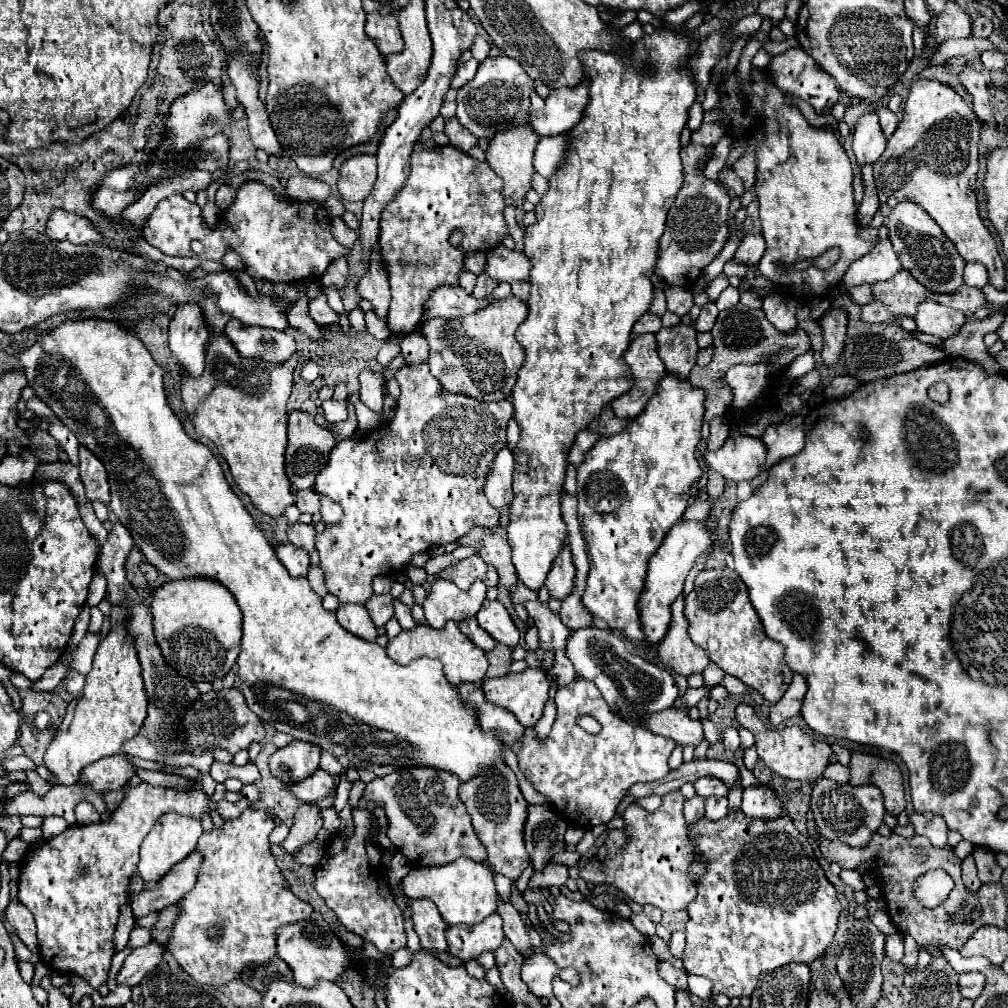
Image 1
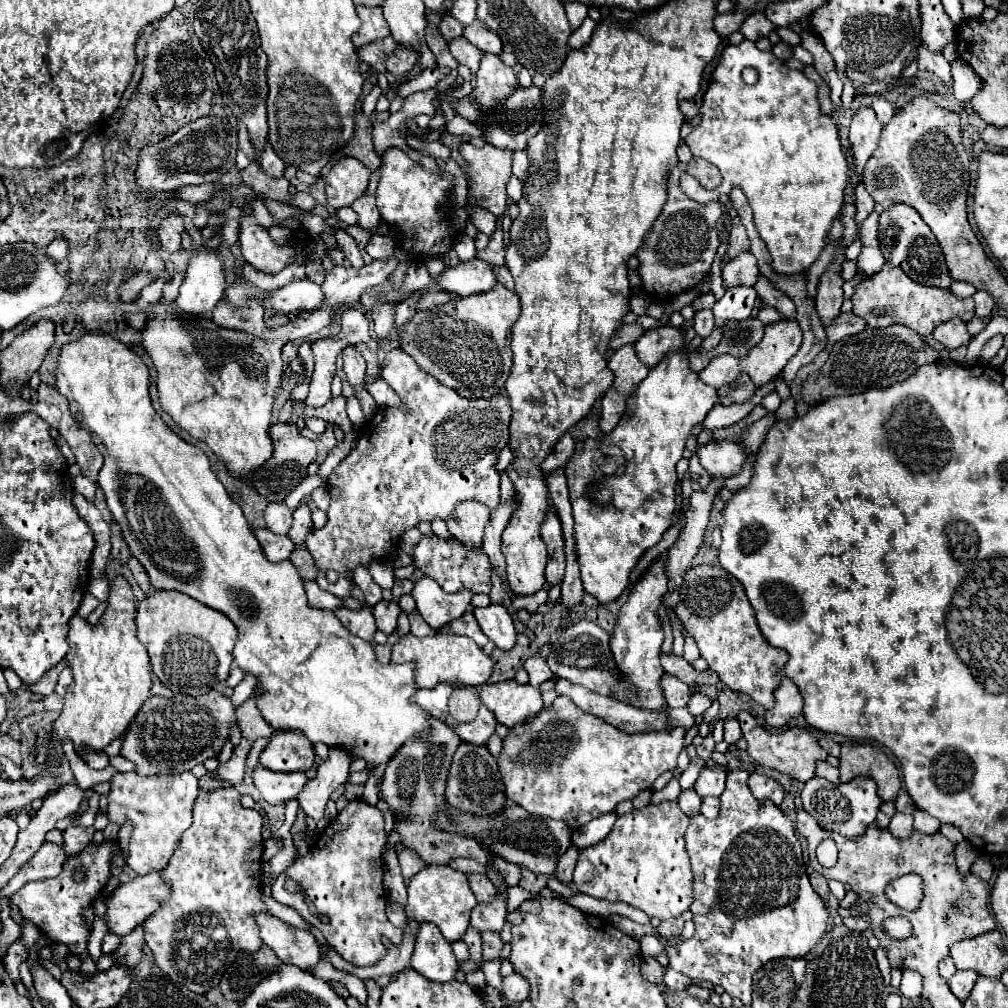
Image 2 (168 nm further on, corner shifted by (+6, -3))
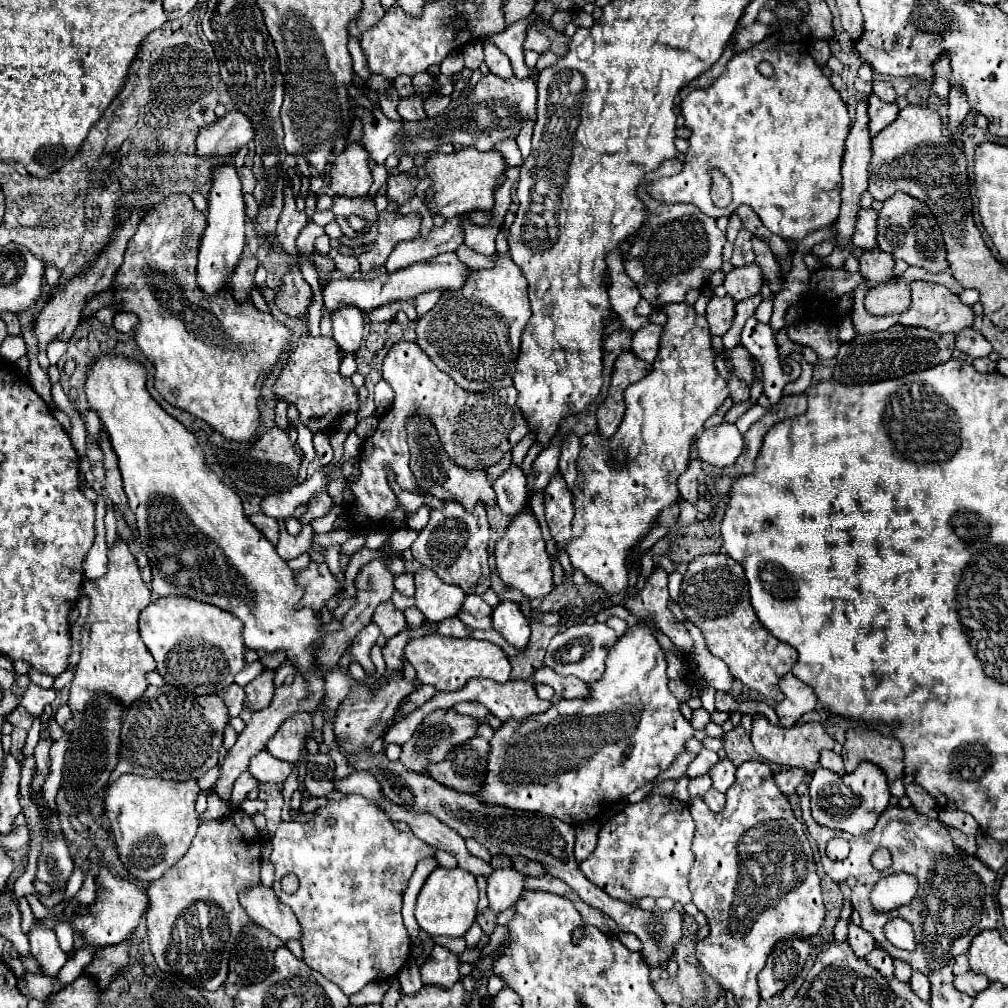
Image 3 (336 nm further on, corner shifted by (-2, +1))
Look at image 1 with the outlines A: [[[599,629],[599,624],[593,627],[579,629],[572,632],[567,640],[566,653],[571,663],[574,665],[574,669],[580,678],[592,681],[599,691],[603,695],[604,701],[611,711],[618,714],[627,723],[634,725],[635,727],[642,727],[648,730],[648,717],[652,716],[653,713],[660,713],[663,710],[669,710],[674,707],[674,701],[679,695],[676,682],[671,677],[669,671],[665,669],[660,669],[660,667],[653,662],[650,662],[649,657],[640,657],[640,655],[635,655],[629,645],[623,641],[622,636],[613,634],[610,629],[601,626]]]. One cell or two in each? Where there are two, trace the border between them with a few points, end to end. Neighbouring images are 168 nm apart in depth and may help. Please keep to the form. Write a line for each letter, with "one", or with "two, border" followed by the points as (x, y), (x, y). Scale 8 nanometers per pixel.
A: one

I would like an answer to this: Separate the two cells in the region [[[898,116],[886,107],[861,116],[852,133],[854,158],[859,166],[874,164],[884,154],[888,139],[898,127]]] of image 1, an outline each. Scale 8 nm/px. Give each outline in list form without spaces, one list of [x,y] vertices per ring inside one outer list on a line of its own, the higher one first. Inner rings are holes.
[[[880,107],[877,111],[877,116],[879,116],[879,124],[883,136],[888,140],[893,133],[897,130],[898,127],[898,116],[896,113],[893,113],[890,109],[886,107]]]
[[[868,112],[856,122],[852,133],[854,158],[859,166],[874,164],[884,154],[888,140],[883,136],[877,112]]]

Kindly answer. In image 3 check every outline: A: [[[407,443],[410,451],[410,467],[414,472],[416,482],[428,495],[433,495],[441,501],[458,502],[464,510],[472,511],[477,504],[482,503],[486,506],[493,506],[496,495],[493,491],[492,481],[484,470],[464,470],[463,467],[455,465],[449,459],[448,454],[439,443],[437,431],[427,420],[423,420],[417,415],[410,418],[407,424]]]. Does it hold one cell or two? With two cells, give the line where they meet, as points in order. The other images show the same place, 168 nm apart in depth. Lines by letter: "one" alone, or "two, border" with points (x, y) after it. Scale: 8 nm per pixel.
A: one

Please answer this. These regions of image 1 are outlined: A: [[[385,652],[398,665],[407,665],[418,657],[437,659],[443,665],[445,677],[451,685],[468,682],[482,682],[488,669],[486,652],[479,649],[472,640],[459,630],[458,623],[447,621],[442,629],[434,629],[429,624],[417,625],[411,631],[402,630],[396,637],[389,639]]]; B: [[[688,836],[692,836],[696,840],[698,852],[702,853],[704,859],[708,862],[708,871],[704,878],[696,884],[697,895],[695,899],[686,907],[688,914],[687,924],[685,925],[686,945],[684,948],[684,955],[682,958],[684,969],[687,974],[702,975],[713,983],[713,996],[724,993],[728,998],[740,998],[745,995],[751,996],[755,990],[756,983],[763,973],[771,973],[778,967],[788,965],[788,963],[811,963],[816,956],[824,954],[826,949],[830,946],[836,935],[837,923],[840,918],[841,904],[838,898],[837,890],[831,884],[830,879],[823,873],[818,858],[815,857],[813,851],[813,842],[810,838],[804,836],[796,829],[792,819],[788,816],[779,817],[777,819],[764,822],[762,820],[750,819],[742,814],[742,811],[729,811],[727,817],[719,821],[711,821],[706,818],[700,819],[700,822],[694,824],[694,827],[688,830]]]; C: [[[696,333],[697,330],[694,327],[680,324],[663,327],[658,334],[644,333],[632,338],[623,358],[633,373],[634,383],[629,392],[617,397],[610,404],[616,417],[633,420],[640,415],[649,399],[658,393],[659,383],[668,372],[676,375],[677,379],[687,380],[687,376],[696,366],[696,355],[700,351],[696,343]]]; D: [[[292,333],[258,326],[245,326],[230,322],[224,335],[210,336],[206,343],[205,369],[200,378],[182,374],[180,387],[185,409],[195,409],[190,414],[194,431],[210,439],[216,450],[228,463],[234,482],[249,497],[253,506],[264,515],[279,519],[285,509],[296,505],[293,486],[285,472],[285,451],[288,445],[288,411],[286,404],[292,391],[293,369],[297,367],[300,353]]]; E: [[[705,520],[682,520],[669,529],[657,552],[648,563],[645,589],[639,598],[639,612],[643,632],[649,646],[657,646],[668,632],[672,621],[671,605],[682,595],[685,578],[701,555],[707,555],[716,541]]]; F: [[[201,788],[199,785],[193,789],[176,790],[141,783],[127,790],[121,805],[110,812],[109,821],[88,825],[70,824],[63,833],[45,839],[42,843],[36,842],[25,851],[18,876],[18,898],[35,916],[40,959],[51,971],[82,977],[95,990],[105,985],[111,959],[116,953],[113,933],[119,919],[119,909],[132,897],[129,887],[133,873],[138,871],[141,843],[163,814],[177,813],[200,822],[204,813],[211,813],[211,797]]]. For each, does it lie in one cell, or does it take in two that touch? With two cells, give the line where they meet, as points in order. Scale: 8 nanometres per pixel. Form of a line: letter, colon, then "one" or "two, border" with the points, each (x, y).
A: one
B: one
C: two, border (655, 334), (658, 356), (667, 372)
D: two, border (224, 333), (237, 352), (244, 357), (257, 356), (268, 362), (281, 364), (297, 352)
E: one
F: one

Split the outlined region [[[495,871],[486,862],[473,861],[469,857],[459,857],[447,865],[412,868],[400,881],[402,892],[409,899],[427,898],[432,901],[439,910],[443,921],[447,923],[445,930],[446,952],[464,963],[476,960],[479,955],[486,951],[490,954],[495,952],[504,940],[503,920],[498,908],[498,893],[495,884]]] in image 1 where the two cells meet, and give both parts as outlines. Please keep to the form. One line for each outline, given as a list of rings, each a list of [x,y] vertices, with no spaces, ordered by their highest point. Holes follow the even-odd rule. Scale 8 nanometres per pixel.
[[[459,857],[447,865],[412,868],[400,881],[402,892],[409,899],[427,898],[439,910],[443,921],[450,925],[476,925],[488,915],[496,913],[498,893],[495,871],[486,862]]]
[[[499,913],[488,915],[476,925],[450,925],[445,930],[446,952],[464,963],[476,960],[486,951],[495,952],[504,940]]]

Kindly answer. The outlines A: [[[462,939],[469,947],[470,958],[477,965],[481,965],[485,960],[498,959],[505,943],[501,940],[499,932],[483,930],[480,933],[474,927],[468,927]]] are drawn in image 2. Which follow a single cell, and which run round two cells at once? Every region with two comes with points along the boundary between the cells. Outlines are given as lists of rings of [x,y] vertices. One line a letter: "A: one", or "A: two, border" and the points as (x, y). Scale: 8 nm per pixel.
A: two, border (480, 933), (481, 957), (483, 960)

